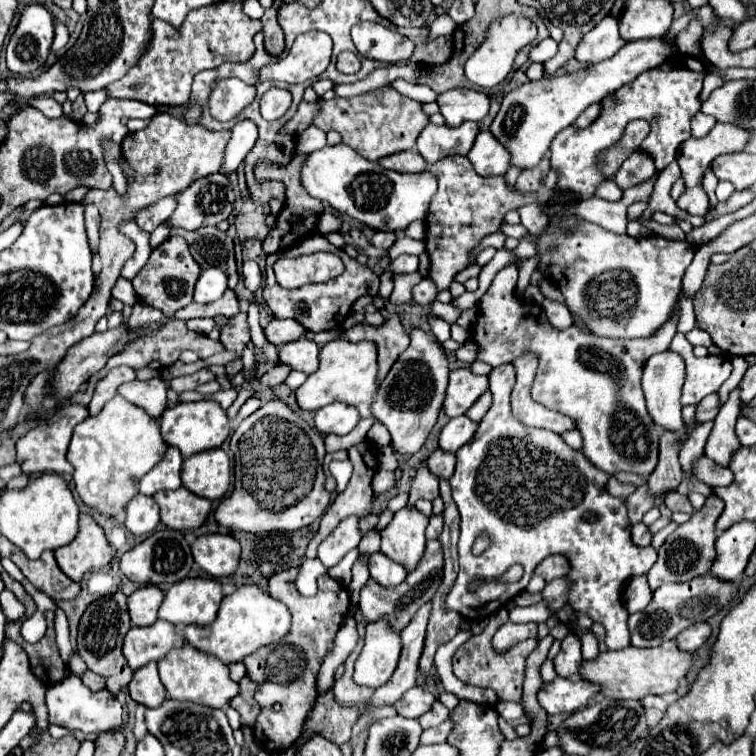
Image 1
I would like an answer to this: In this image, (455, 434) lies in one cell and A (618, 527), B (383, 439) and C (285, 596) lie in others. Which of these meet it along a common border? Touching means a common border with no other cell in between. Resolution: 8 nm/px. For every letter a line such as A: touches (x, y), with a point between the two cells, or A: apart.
A: touches (468, 441)
B: apart
C: apart

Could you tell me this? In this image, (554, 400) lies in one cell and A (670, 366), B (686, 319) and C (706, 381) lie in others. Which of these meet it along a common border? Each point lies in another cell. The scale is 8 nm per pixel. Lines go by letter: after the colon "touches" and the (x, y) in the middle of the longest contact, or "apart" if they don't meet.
A: touches (643, 393)
B: touches (676, 324)
C: touches (671, 340)

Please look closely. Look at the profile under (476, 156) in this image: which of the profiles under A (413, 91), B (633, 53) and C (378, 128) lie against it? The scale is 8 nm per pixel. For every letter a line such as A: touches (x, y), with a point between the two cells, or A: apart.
A: apart
B: touches (501, 144)
C: apart

